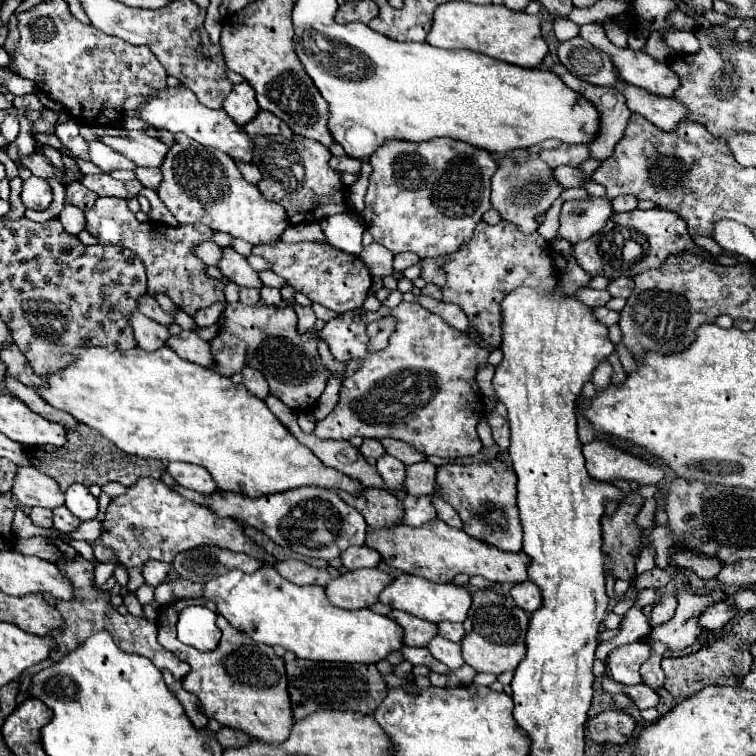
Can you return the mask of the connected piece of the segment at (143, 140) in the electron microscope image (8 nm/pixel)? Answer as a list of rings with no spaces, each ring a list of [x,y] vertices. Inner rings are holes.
[[[131,131],[129,137],[99,137],[99,141],[141,167],[159,167],[167,153],[167,147],[159,139],[141,131]]]

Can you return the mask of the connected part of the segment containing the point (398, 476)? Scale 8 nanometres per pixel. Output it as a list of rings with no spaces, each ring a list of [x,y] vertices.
[[[383,455],[381,459],[377,459],[377,471],[383,477],[383,483],[387,489],[393,489],[393,491],[401,489],[405,481],[405,465],[399,459],[391,455]]]

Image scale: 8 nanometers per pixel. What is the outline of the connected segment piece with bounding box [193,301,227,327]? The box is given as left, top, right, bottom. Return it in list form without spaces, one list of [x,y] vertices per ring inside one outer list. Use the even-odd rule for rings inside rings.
[[[217,301],[217,303],[209,305],[209,307],[199,309],[199,311],[193,315],[195,323],[197,323],[199,327],[207,327],[207,325],[217,323],[217,321],[219,321],[219,317],[221,317],[221,313],[223,313],[223,309],[225,309],[225,305],[227,305],[225,301]]]

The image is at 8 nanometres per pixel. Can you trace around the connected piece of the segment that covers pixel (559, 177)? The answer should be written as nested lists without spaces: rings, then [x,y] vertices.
[[[557,167],[553,171],[553,179],[563,189],[573,189],[573,187],[583,187],[587,181],[587,175],[579,167]]]

